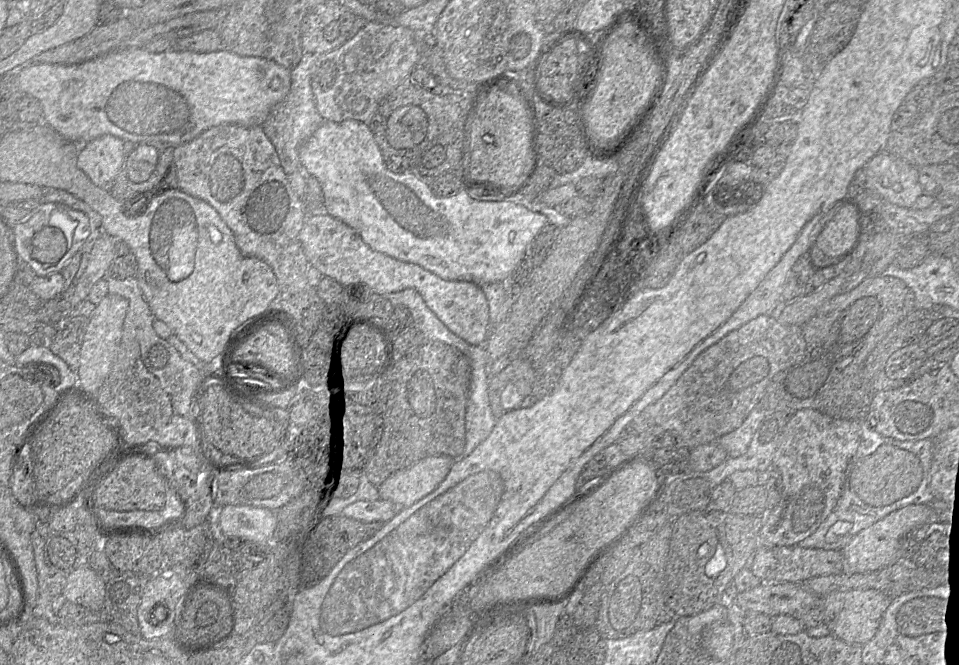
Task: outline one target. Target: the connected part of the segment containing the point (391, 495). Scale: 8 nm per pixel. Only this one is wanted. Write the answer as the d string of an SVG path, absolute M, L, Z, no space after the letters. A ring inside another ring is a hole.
M434 455L396 471L378 487L380 498L408 508L434 491L454 462L450 456Z

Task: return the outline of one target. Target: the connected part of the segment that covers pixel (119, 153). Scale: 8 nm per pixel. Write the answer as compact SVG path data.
M105 134L79 144L78 167L95 185L109 189L123 166L124 140Z

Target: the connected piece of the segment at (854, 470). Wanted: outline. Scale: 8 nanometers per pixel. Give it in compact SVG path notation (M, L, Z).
M865 419L853 421L860 424L860 445L847 464L843 493L833 512L820 527L798 543L801 547L841 551L856 533L895 509L893 503L909 496L919 487L928 487L930 446L936 434L933 422L928 421L918 427L911 439L899 441L882 436Z

